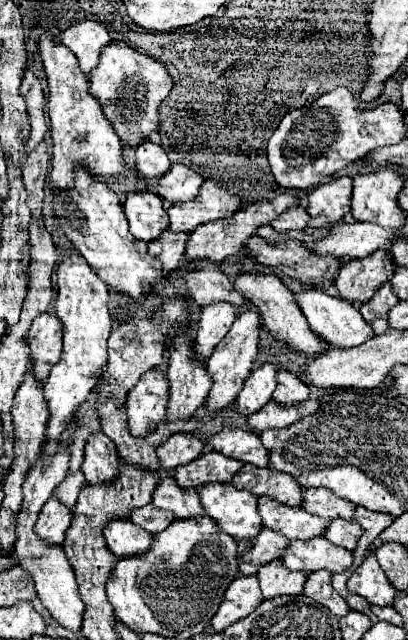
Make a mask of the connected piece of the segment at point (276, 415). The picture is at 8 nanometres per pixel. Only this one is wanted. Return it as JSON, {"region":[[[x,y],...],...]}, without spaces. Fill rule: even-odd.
{"region":[[[271,400],[271,402],[267,402],[267,406],[263,406],[257,414],[249,416],[247,422],[249,422],[249,426],[251,426],[257,434],[261,434],[261,432],[267,430],[267,428],[285,428],[285,426],[297,422],[299,418],[305,418],[305,416],[313,414],[313,412],[317,410],[317,406],[319,406],[319,402],[311,400],[311,412],[309,412],[309,408],[307,408],[305,404],[289,406],[289,408],[283,406],[283,408],[281,408],[277,402]]]}

